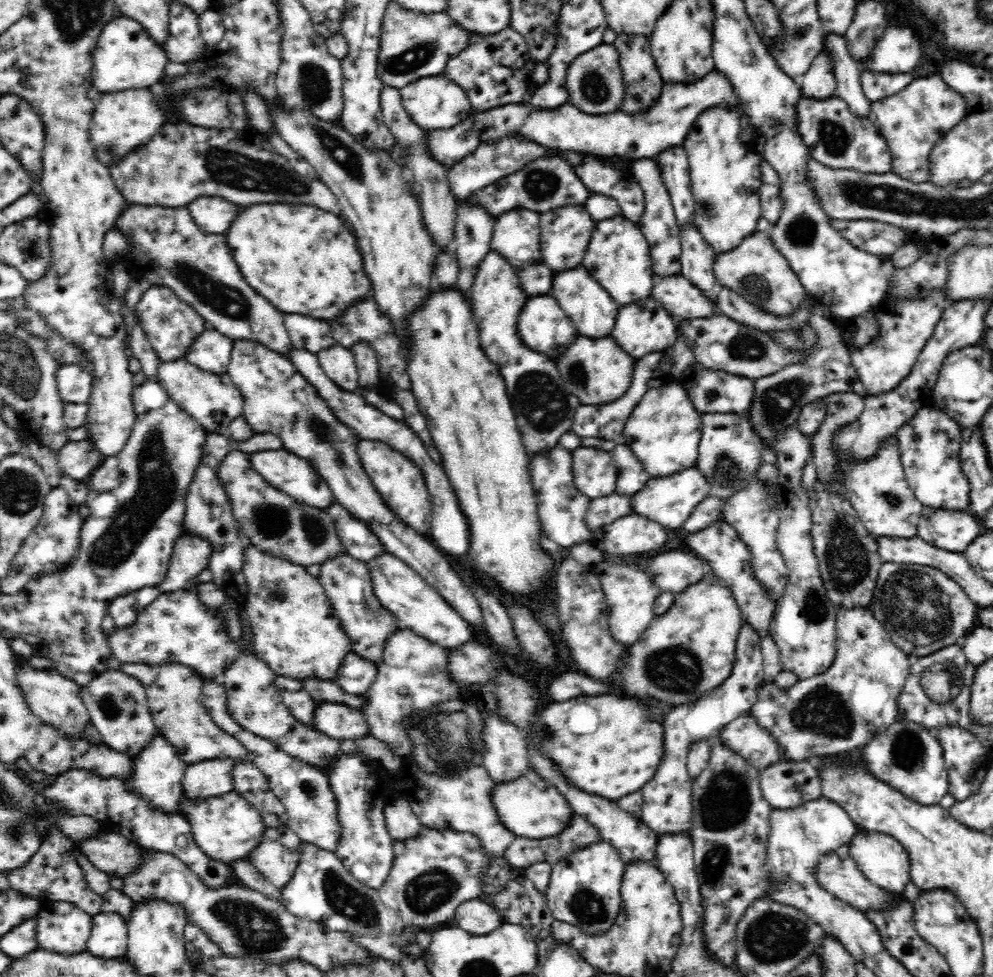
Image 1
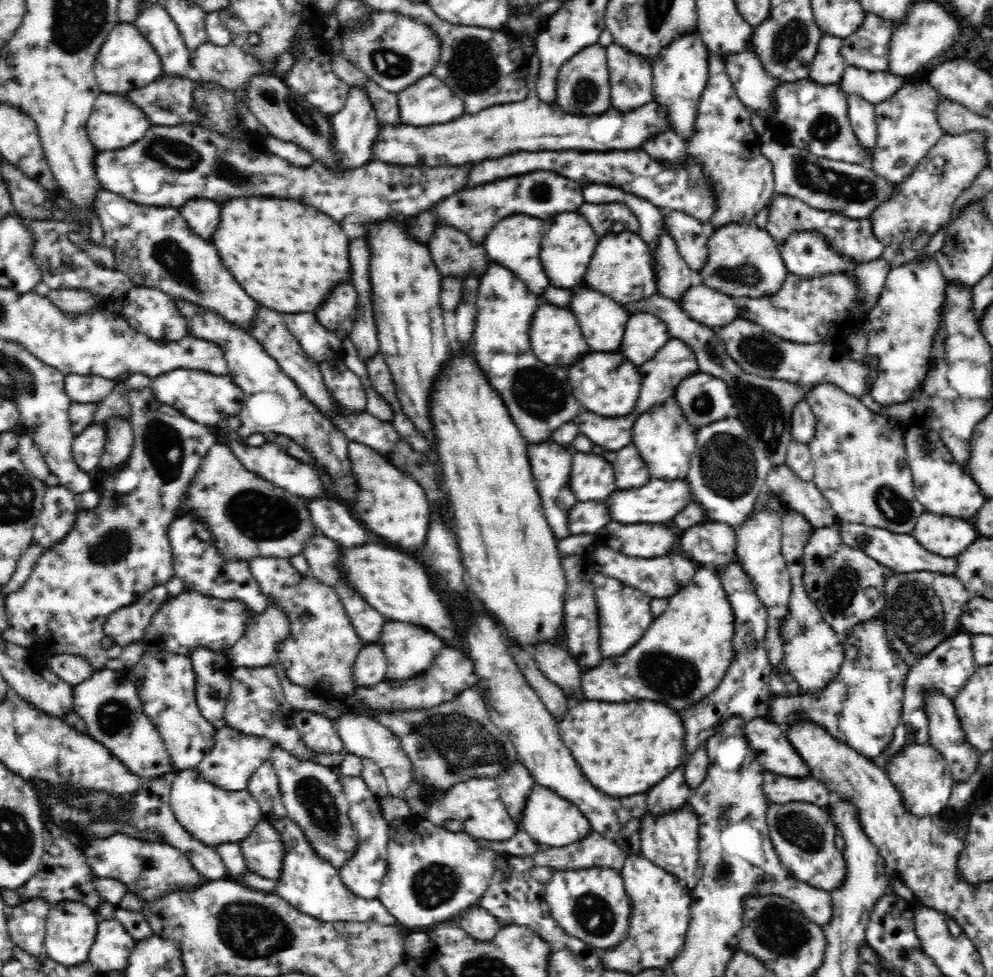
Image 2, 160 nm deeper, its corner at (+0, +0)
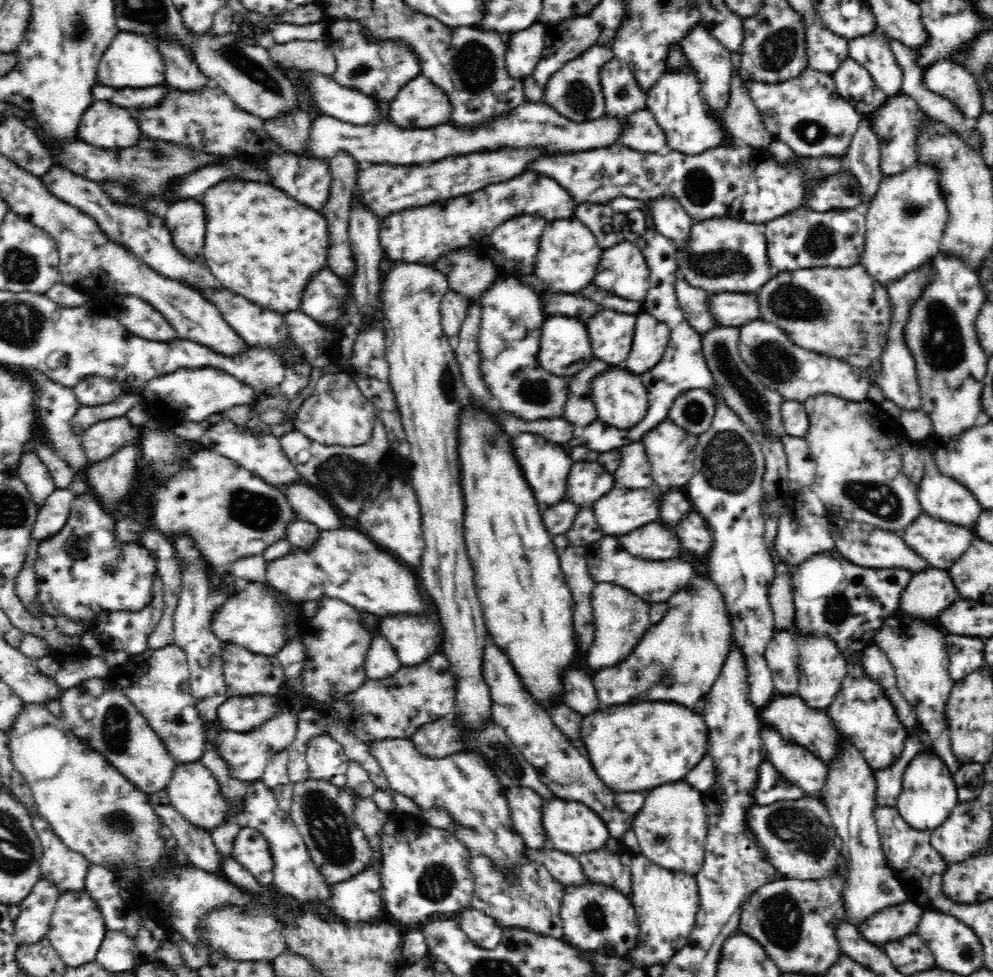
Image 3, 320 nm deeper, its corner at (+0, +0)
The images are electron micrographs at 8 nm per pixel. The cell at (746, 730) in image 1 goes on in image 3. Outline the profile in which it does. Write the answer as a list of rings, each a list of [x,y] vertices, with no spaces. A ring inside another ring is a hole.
[[[768,726],[761,728],[761,738],[765,744],[765,758],[767,758],[792,784],[800,787],[805,796],[824,802],[823,790],[826,786],[829,765],[813,752],[803,746],[786,740],[778,731]]]

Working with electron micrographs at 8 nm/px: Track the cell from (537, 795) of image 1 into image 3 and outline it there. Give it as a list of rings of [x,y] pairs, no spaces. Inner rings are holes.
[[[557,798],[544,803],[544,831],[550,839],[552,849],[568,853],[569,855],[577,856],[587,852],[602,850],[606,847],[610,837],[610,829],[606,827],[604,820],[600,819],[590,806],[577,801],[564,801]]]

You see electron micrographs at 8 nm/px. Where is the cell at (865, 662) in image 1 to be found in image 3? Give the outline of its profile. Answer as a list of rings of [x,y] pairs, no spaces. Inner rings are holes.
[[[868,675],[845,676],[834,702],[827,708],[827,713],[839,732],[851,740],[874,771],[892,766],[902,756],[905,740],[908,738],[906,729],[898,720],[894,705],[886,697],[882,685],[870,680]]]

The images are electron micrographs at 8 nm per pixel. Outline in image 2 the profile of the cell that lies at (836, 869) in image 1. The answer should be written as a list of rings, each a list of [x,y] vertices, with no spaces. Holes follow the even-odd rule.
[[[808,802],[770,803],[766,824],[778,859],[797,880],[825,891],[842,885],[847,872],[846,864],[842,851],[835,846],[838,833],[826,806]]]

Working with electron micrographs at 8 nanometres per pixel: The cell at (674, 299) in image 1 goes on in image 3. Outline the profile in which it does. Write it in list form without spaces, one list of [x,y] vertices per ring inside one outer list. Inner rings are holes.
[[[756,292],[711,293],[710,310],[722,327],[742,327],[760,320]]]

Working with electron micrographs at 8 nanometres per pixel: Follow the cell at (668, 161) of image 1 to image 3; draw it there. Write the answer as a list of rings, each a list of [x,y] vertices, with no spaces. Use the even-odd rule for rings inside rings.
[[[647,108],[626,114],[620,120],[623,127],[616,142],[643,153],[665,155],[671,151],[664,131]]]

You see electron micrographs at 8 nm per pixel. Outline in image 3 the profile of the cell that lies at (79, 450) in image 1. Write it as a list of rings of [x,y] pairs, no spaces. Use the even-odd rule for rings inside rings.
[[[125,416],[101,420],[83,432],[82,448],[88,461],[98,463],[106,458],[110,458],[110,456],[114,456],[115,452],[118,452],[118,450],[125,446],[138,445],[141,434],[141,427],[132,424]]]

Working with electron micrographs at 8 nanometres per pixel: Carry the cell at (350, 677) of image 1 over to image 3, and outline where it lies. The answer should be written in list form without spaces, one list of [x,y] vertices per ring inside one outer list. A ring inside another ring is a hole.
[[[378,635],[374,636],[372,639],[370,650],[366,655],[365,662],[365,671],[368,679],[380,679],[392,676],[395,672],[398,672],[398,669],[403,666],[396,654],[394,648],[391,647],[391,644],[385,639]]]

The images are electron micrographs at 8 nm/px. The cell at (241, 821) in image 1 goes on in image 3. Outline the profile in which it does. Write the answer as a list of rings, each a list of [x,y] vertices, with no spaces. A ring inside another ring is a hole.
[[[199,761],[190,763],[177,763],[172,778],[167,786],[169,800],[175,806],[178,813],[192,823],[194,827],[200,827],[211,831],[223,824],[231,814],[231,808],[220,792],[220,785],[214,778],[212,771]]]

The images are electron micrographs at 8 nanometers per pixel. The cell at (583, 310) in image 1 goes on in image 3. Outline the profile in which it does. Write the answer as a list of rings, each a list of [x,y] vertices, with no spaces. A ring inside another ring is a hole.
[[[602,309],[588,320],[594,358],[610,366],[624,366],[634,340],[637,315]]]

